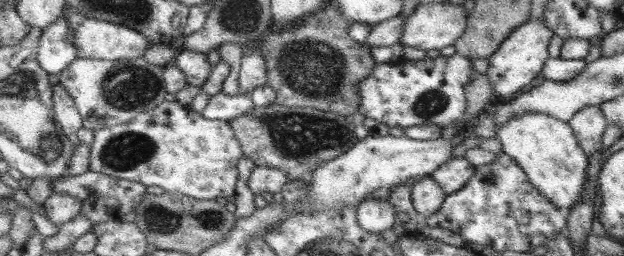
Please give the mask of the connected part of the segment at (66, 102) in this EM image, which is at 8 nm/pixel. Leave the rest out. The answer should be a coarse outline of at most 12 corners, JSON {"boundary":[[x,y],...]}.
{"boundary":[[59,81],[53,87],[54,119],[77,150],[84,120]]}

